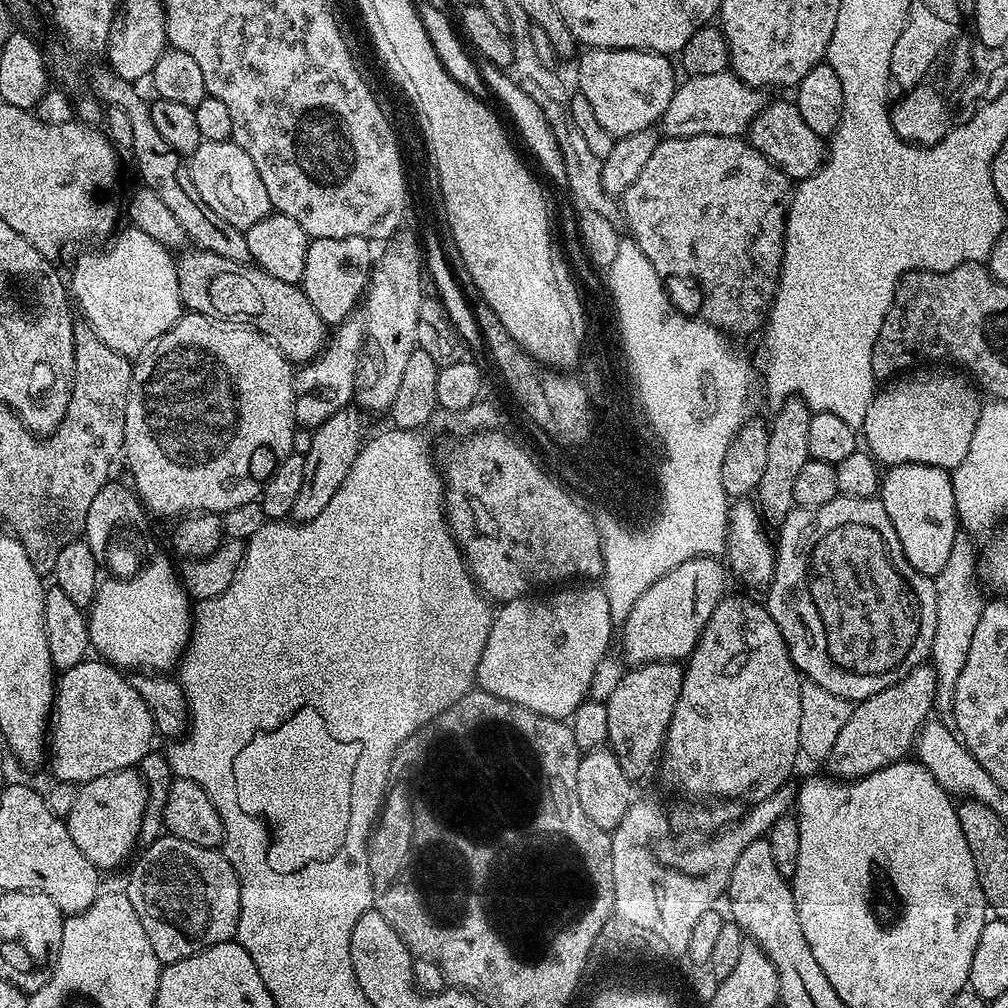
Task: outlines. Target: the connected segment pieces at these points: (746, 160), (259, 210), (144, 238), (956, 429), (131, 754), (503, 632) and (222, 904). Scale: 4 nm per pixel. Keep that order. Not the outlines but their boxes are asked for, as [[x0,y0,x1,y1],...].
[[622,134,790,337],[187,140,273,230],[70,226,182,358],[863,370,982,470],[50,658,153,786],[475,586,614,720],[126,834,240,965]]

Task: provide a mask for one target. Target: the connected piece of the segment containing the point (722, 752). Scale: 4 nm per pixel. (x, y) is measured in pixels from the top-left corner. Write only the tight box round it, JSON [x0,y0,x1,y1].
[658,595,802,802]

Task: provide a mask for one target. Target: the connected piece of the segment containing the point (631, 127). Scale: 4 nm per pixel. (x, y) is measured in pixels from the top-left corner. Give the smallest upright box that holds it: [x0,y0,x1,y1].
[576,48,678,138]

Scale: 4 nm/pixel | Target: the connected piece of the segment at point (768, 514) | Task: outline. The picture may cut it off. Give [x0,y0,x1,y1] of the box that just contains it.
[754,396,812,522]

